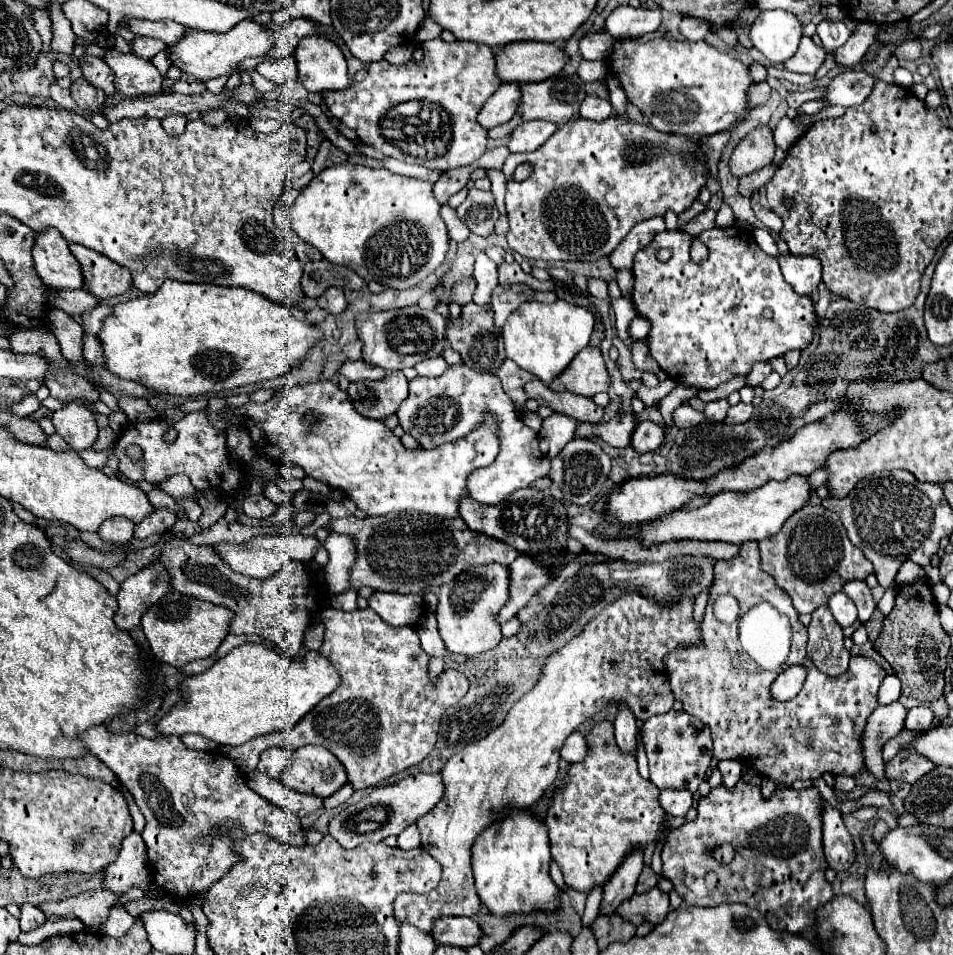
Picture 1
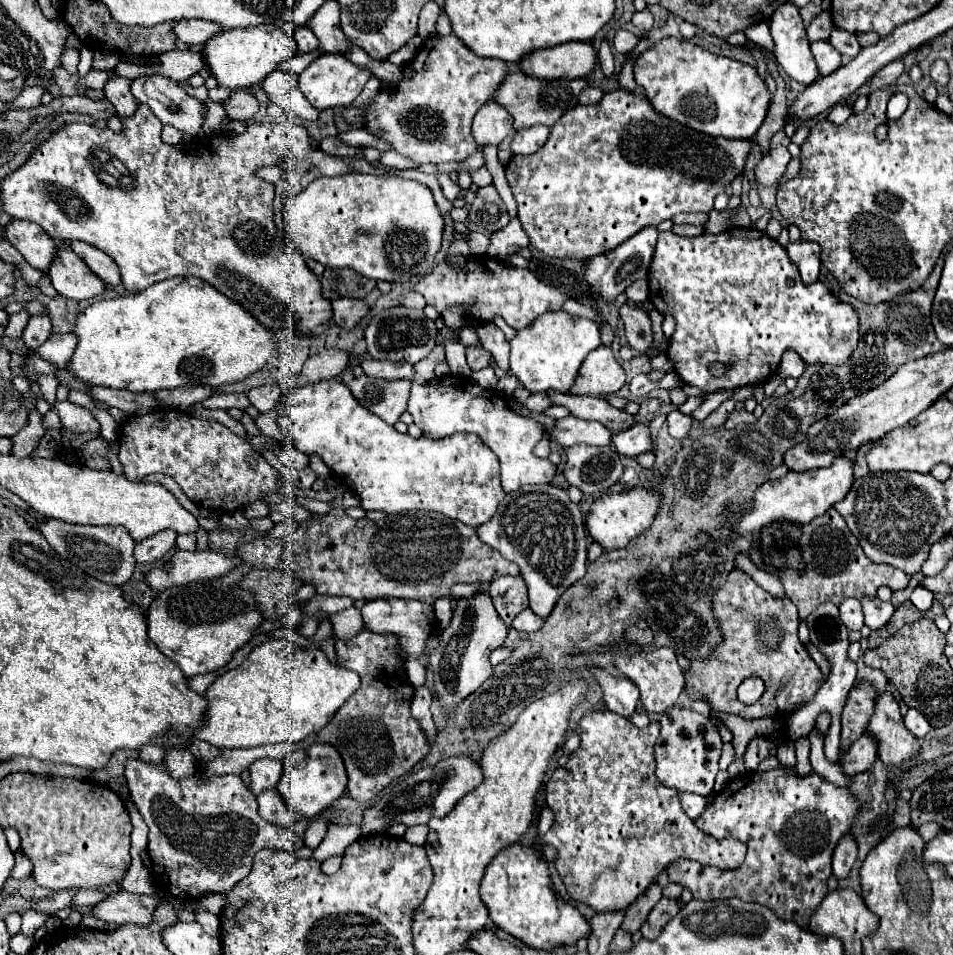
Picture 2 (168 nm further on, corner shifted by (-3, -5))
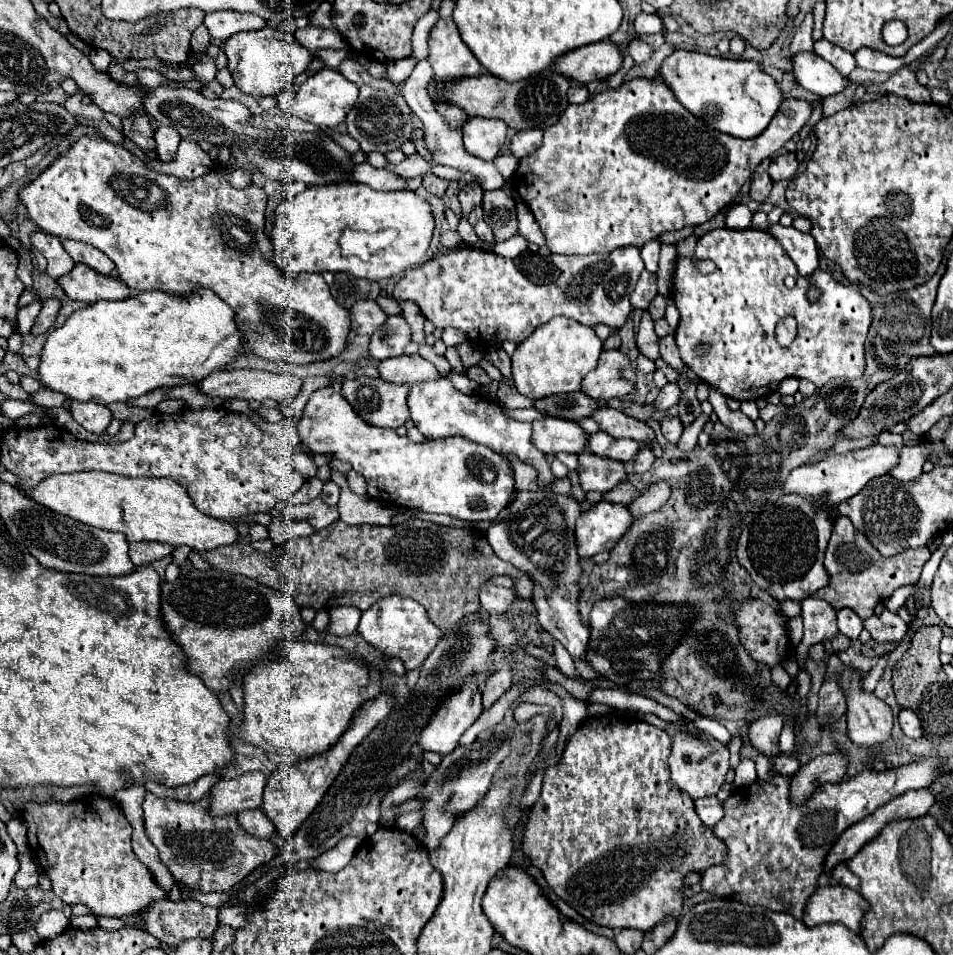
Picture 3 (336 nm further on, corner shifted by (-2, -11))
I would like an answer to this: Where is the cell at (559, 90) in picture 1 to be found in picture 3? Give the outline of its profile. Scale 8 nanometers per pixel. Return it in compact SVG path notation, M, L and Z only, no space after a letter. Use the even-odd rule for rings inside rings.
M551 69L541 71L541 75L531 75L529 79L523 79L517 83L507 83L489 73L479 75L479 77L461 79L455 83L445 83L445 85L435 85L433 81L429 83L431 95L463 107L467 111L467 115L471 115L471 117L479 115L479 117L503 119L515 131L533 129L533 127L545 129L545 127L551 127L553 123L557 123L557 119L569 105L567 89L569 89L569 81Z

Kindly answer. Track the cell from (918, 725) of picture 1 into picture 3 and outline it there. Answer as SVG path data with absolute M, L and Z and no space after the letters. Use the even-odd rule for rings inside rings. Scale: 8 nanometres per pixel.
M901 709L901 715L899 715L899 723L901 723L901 729L907 737L911 739L921 739L923 731L921 731L921 723L917 719L917 715L909 709Z

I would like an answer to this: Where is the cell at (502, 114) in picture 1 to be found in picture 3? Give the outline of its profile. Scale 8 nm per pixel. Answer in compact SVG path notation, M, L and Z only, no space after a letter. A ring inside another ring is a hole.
M471 117L463 129L463 143L465 149L485 161L491 161L499 155L505 143L507 127L501 119L485 119L485 117Z

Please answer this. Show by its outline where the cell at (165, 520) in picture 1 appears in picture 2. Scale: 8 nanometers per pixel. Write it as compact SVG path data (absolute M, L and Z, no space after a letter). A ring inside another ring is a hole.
M166 529L162 533L156 533L154 537L148 537L146 541L138 541L134 547L134 557L138 563L156 563L174 545L176 545L176 533L170 533L170 529Z

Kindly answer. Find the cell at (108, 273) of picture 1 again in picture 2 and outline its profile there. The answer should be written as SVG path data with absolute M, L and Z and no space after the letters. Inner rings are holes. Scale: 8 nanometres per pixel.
M70 241L70 249L110 287L118 285L120 283L120 271L118 271L118 265L100 249L88 245L88 243L82 243L82 241Z

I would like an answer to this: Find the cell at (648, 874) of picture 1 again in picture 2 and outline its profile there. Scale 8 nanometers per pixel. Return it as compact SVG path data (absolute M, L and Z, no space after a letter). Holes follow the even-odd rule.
M654 883L642 897L638 897L638 899L630 905L630 909L628 909L626 915L624 915L622 929L628 931L628 933L636 933L636 931L642 927L642 923L646 921L646 917L648 917L652 905L656 905L656 901L658 901L660 897L662 897L662 887Z

